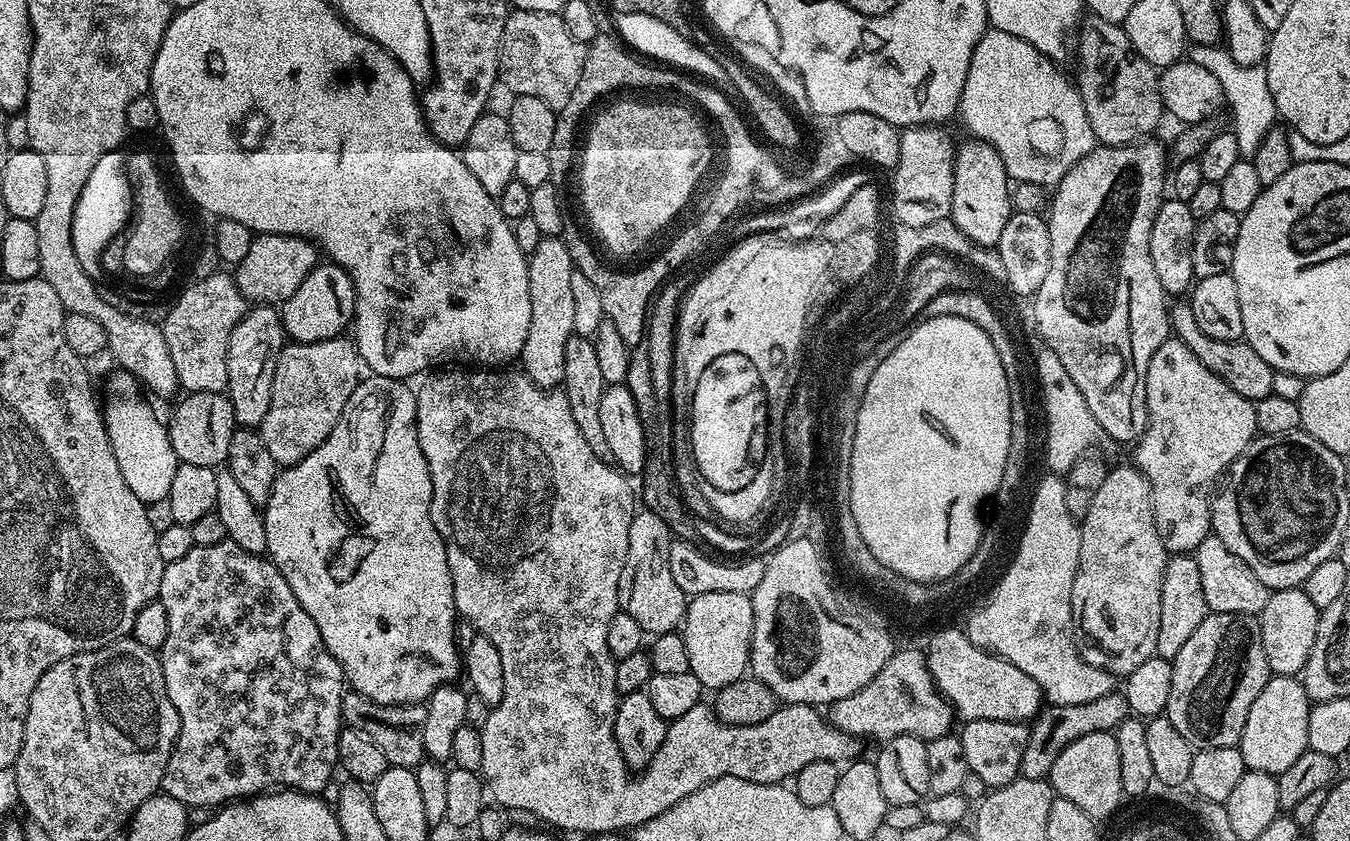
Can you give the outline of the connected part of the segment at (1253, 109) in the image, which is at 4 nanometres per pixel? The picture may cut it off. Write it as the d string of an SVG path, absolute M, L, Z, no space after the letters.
M1192 44L1187 49L1186 56L1198 66L1210 70L1214 78L1218 78L1224 94L1224 103L1228 110L1232 110L1230 131L1238 138L1241 157L1250 158L1258 150L1260 139L1272 131L1278 120L1276 107L1271 104L1267 91L1264 91L1268 87L1264 65L1238 66L1238 62L1230 58L1227 48L1214 44Z

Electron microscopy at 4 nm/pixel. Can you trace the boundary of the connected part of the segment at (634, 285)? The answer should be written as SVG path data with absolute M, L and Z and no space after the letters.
M576 231L573 236L564 232L562 239L570 250L575 271L586 274L586 278L590 278L590 282L594 282L594 286L598 286L598 294L602 294L602 306L607 323L612 324L614 330L618 330L618 334L622 334L622 342L626 342L629 349L636 348L644 334L650 305L653 303L658 289L664 283L660 276L665 280L669 277L664 273L664 264L652 264L652 268L648 268L648 272L640 272L640 276L615 276L600 267L588 248L584 246L583 240L576 240Z

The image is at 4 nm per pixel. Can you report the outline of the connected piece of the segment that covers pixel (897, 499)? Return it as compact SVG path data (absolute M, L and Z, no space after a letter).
M935 314L929 316L929 320L922 321L904 341L900 340L874 370L858 410L849 474L849 506L865 546L883 567L895 572L897 577L920 584L951 581L956 576L955 572L967 564L969 567L970 561L975 557L979 540L986 531L986 525L980 521L980 507L988 499L992 500L999 490L1003 466L1006 464L1009 433L1008 370L1002 368L1001 349L992 348L993 337L988 335L985 327L979 328L966 318Z

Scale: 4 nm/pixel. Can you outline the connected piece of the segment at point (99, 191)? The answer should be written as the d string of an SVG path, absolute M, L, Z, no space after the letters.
M117 150L102 156L86 180L82 194L79 195L78 206L75 207L72 227L75 254L87 276L97 282L102 280L101 260L106 246L116 235L119 237L125 231L133 211L132 185L128 182L126 156L122 153Z

